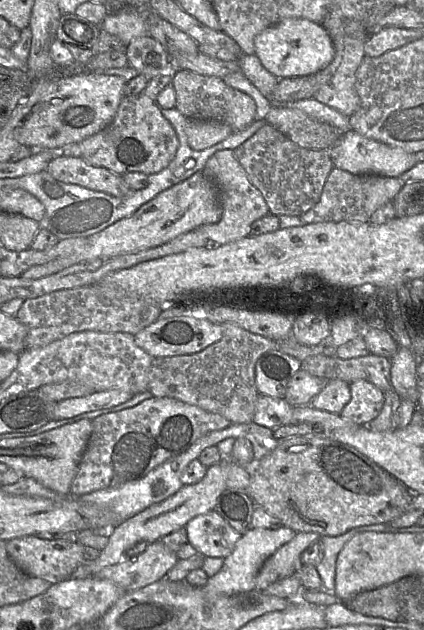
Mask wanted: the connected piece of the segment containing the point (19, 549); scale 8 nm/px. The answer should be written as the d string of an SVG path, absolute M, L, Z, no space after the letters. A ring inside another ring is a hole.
M35 535L12 539L6 545L9 557L24 573L44 579L52 585L71 578L73 573L85 563L83 547L76 540L45 540Z

